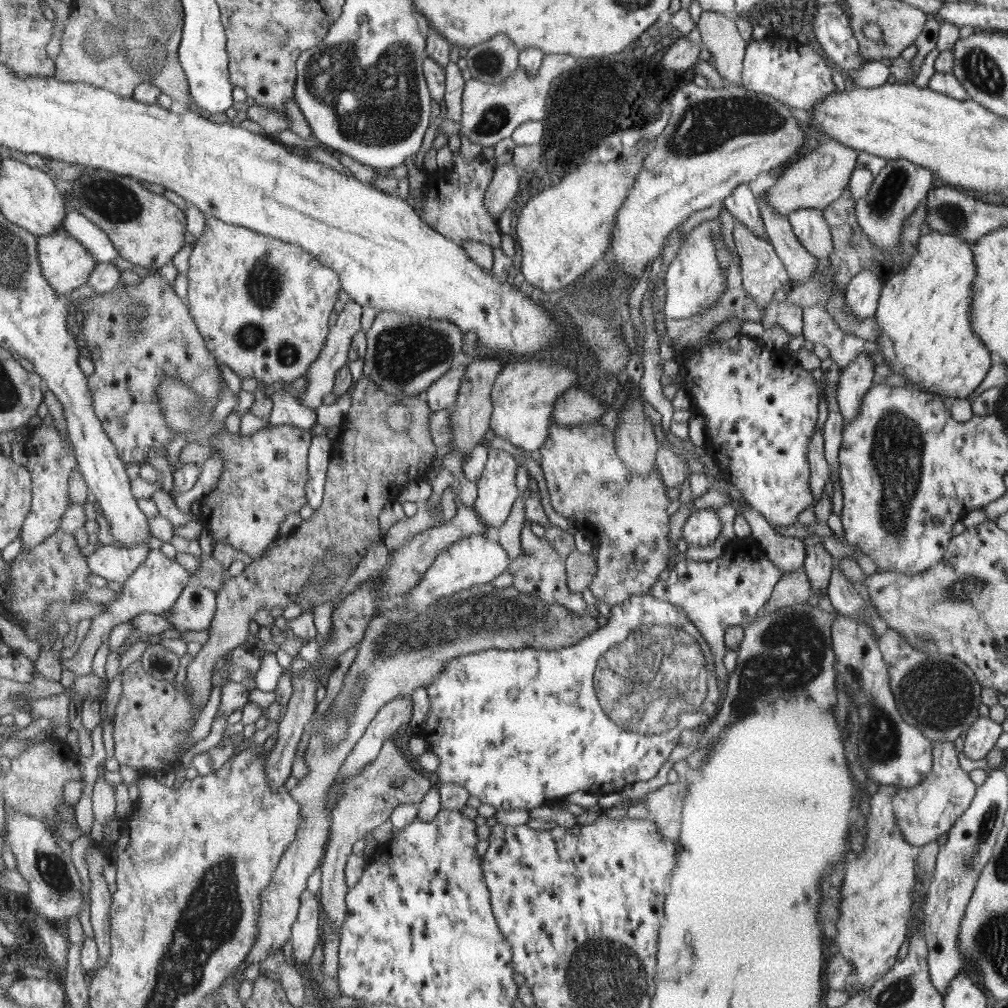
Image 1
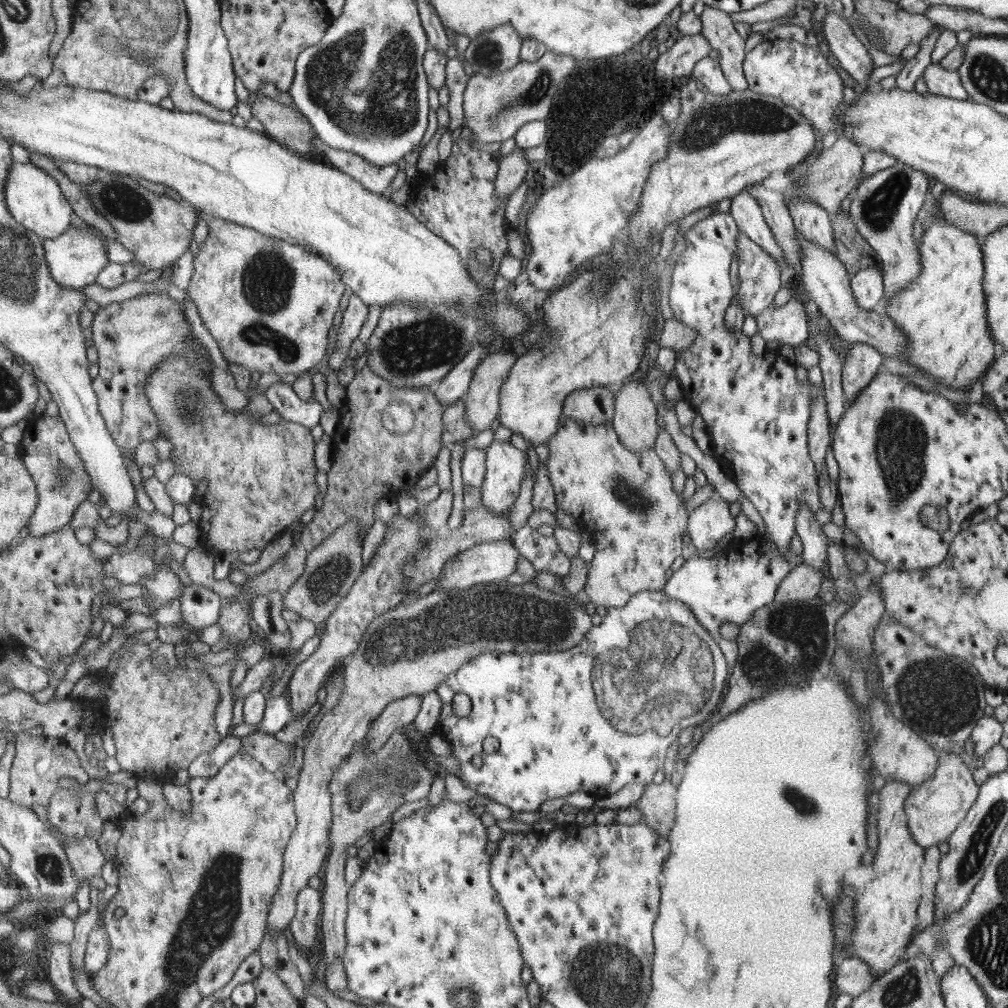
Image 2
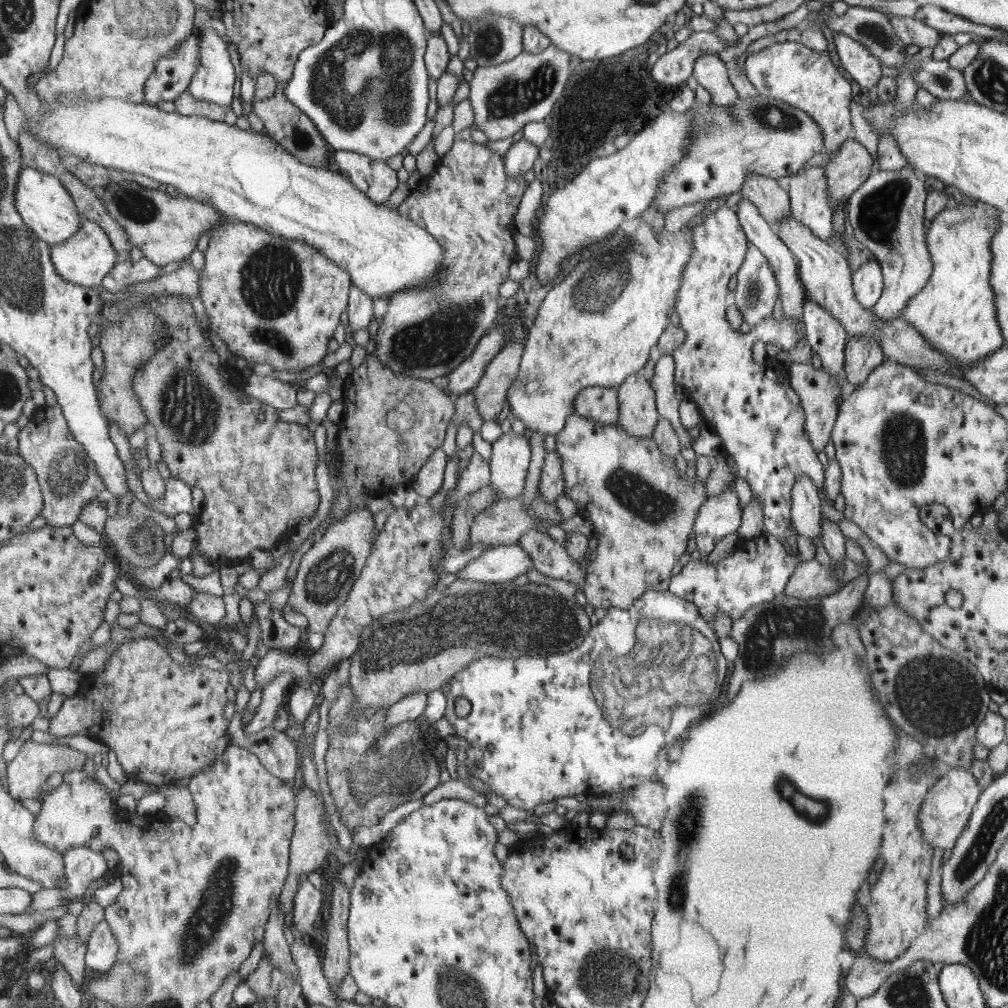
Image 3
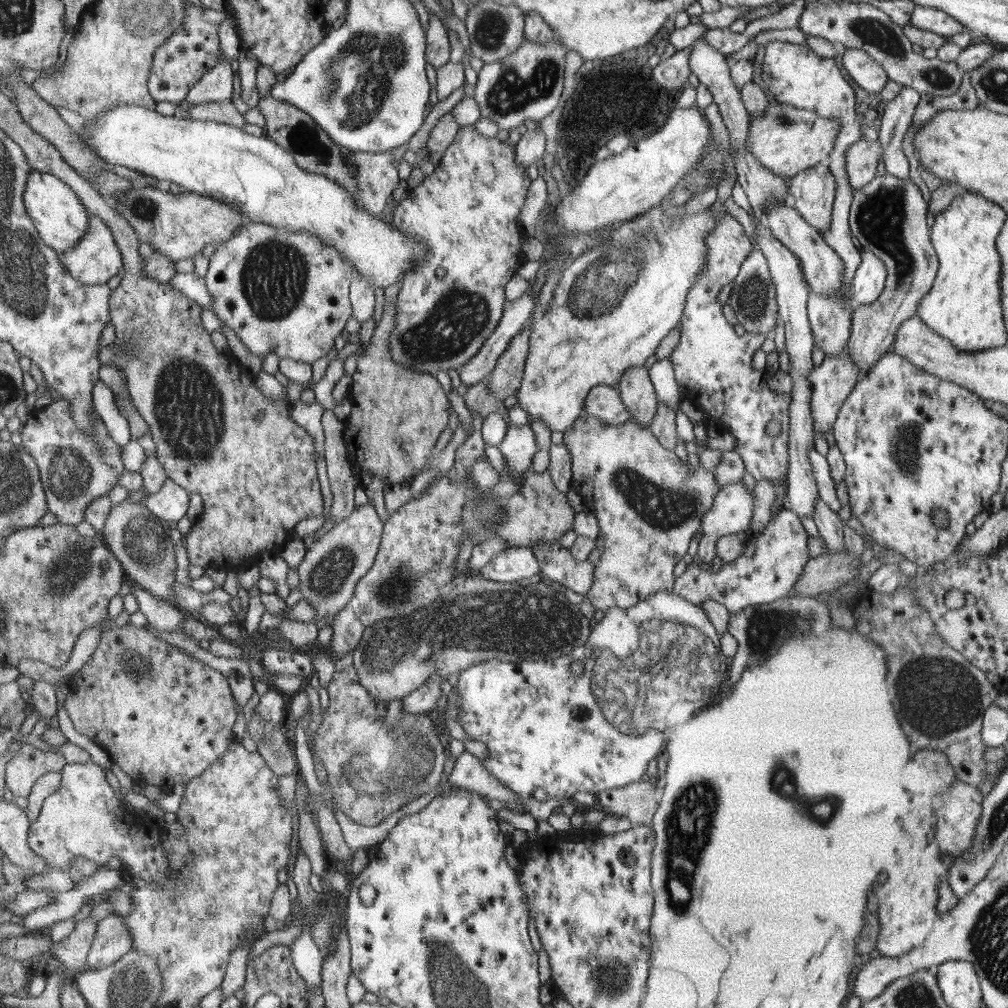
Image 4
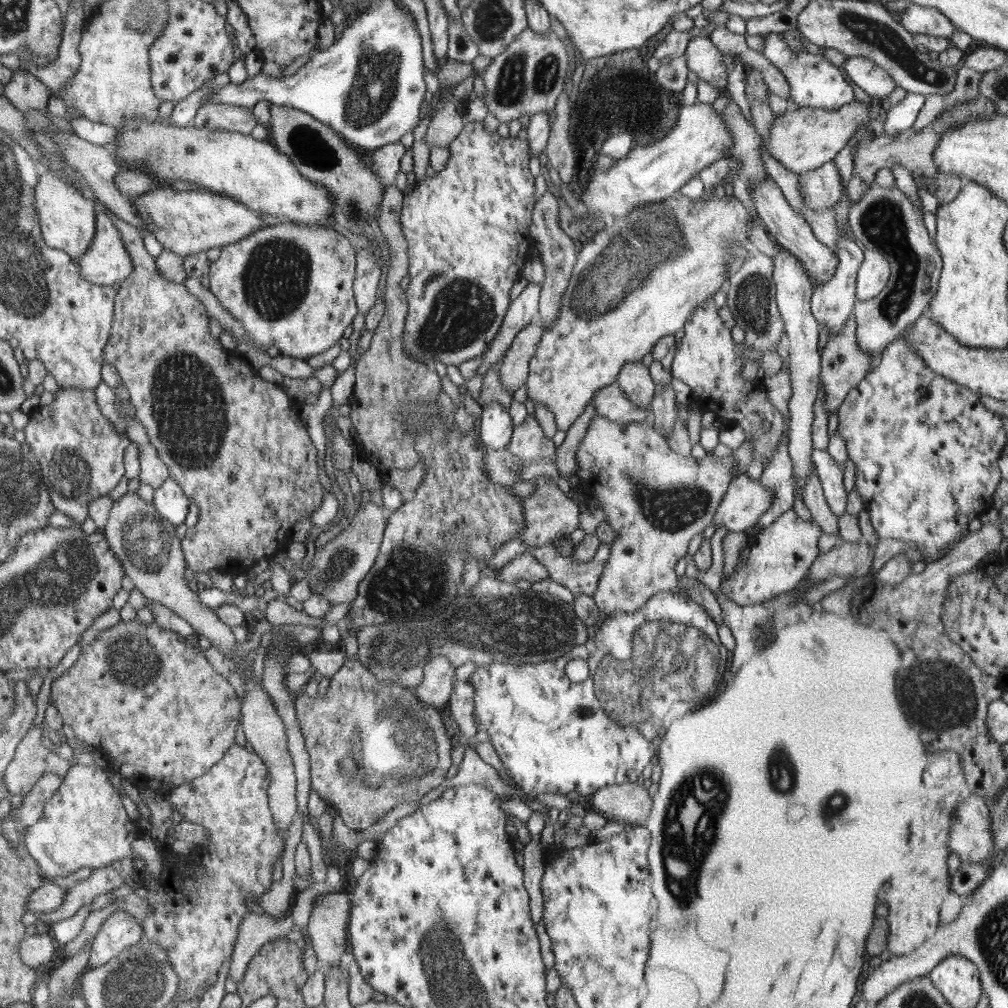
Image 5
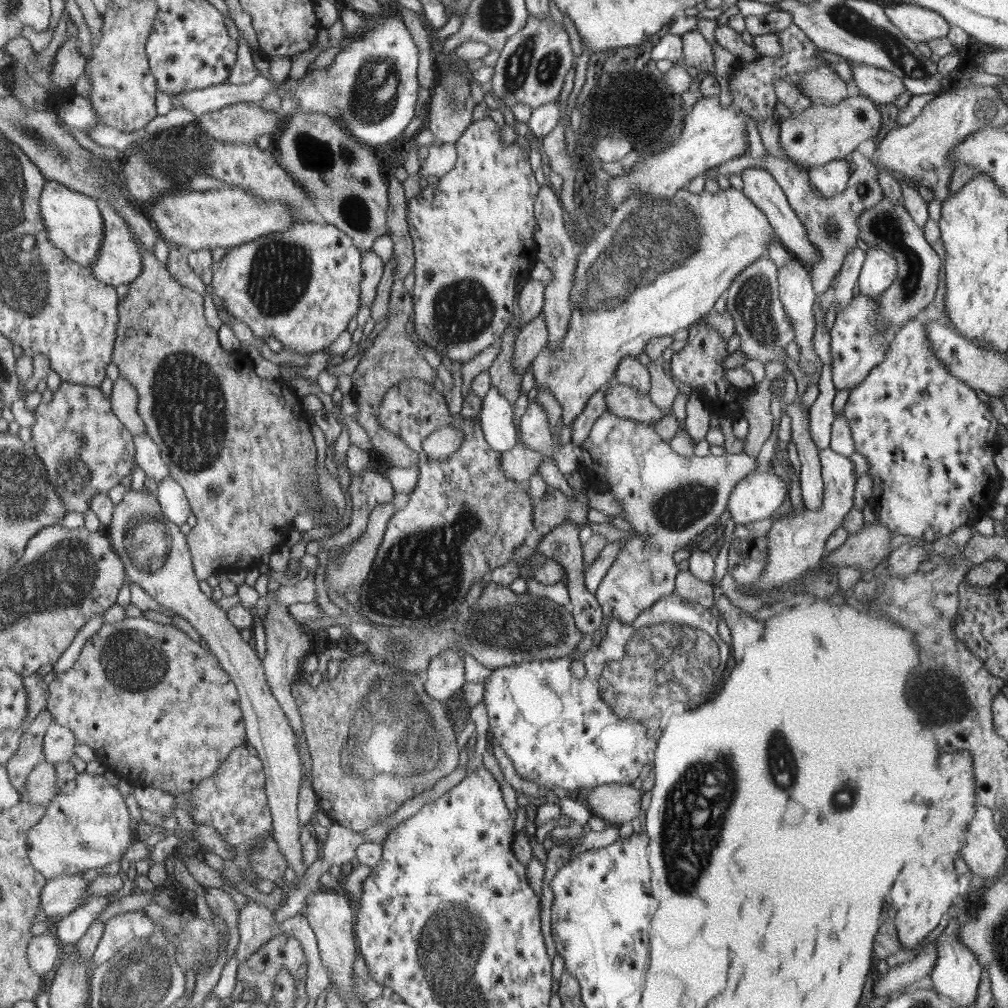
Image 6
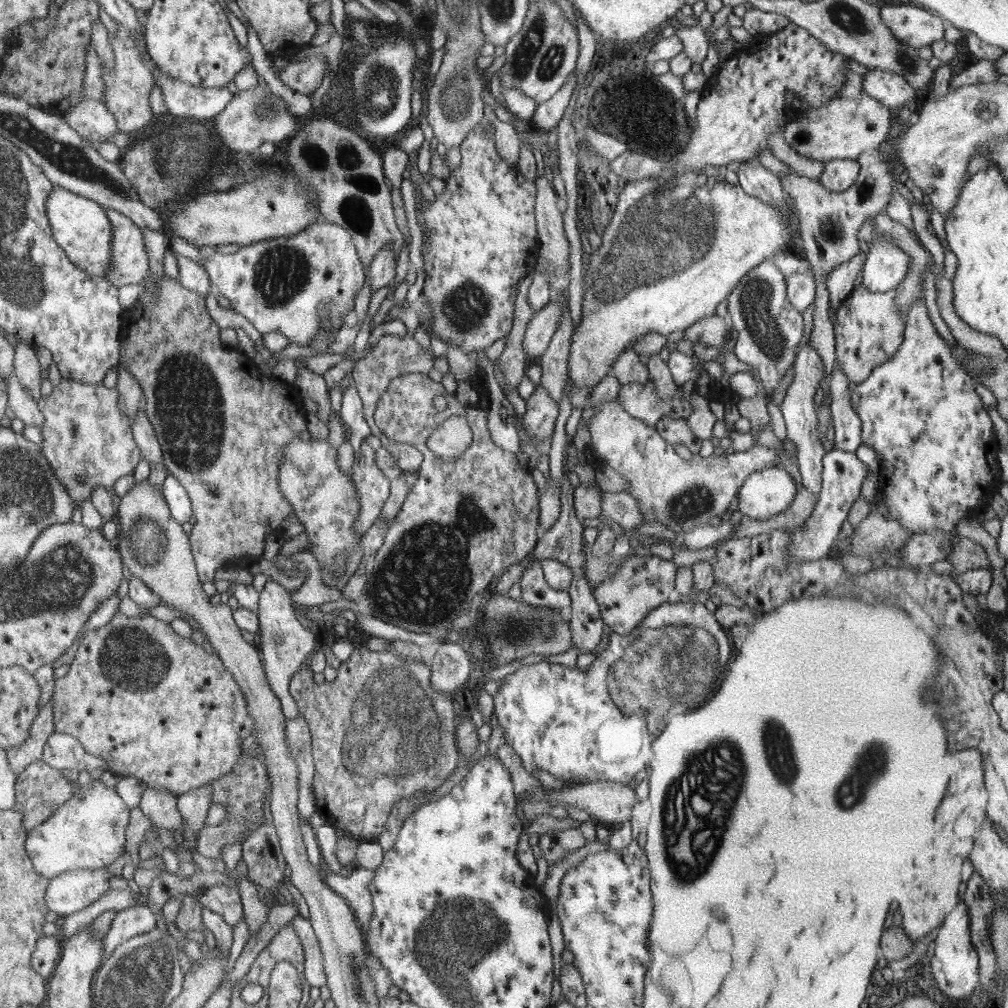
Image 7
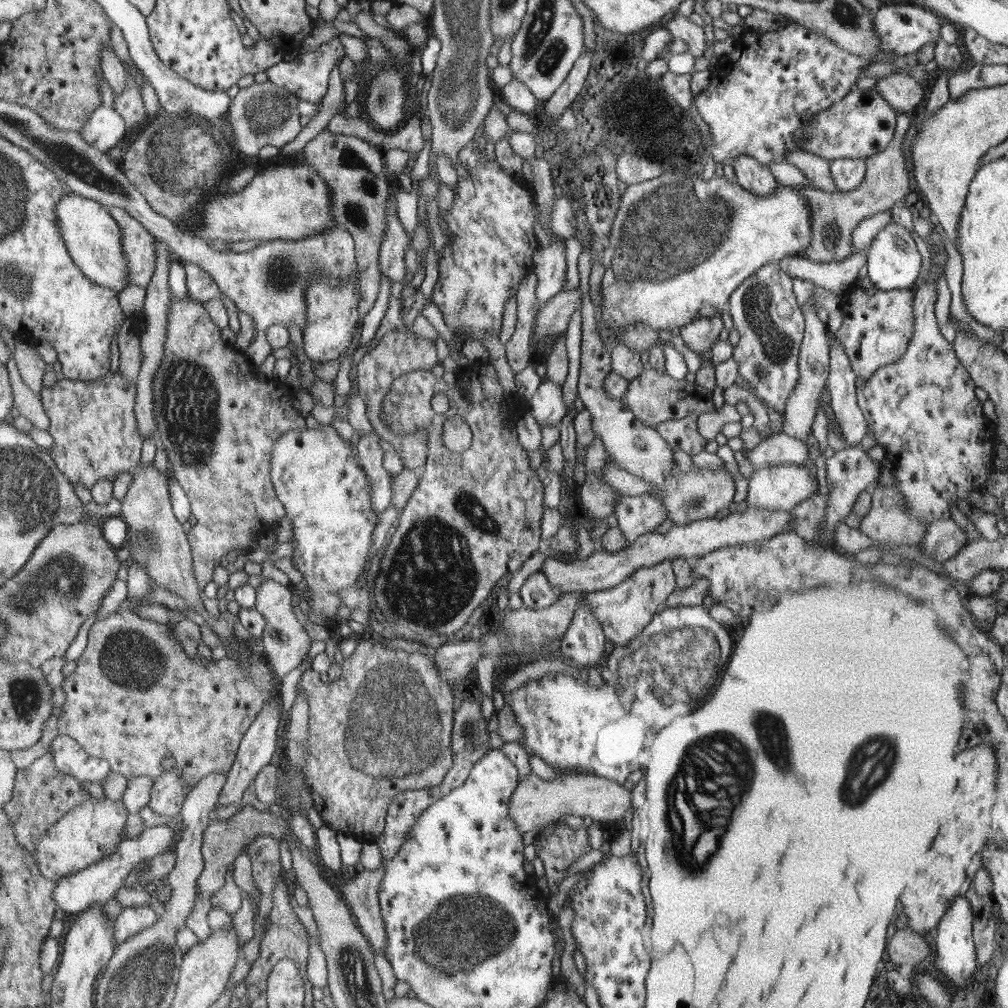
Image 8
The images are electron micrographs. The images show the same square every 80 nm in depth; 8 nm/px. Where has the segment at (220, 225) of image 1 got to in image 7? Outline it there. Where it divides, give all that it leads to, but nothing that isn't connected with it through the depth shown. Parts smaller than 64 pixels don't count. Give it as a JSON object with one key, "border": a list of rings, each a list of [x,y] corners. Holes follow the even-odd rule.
{"border":[[[315,223],[314,225],[307,226],[296,236],[282,236],[280,238],[262,240],[254,244],[242,246],[241,249],[230,254],[214,252],[212,256],[207,258],[205,267],[215,293],[226,297],[230,301],[231,309],[244,316],[244,318],[247,318],[254,325],[254,328],[260,332],[260,334],[264,336],[268,334],[268,332],[280,331],[288,337],[290,343],[295,342],[300,346],[310,346],[312,345],[313,340],[317,337],[317,334],[321,333],[322,329],[326,329],[334,334],[340,330],[340,328],[344,325],[345,314],[353,308],[354,304],[356,304],[356,296],[361,292],[365,285],[365,278],[367,277],[365,265],[361,261],[361,257],[357,253],[357,250],[354,250],[354,243],[355,242],[352,242],[352,235],[349,231],[344,230],[341,226],[330,223]],[[322,305],[326,305],[329,308],[329,310],[327,310],[327,314],[321,314]]]}

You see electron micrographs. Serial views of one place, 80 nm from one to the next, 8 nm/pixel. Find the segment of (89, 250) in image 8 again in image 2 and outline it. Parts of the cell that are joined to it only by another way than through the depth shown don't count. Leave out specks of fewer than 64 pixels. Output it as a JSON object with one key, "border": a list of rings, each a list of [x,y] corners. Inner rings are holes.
{"border":[[[31,163],[10,165],[9,178],[6,180],[6,208],[21,226],[28,228],[40,238],[58,238],[72,227],[75,211],[70,206],[61,186],[52,175]]]}

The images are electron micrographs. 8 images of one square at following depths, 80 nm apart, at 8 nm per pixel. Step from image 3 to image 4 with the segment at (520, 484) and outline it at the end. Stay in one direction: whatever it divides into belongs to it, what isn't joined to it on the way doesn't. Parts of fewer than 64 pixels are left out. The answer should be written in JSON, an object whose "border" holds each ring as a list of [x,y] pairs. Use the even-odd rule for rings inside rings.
{"border":[[[530,421],[522,428],[510,425],[505,439],[498,448],[506,457],[506,464],[512,472],[516,476],[521,474],[526,476],[526,472],[529,472],[533,466],[533,457],[539,449],[537,434],[533,431]]]}

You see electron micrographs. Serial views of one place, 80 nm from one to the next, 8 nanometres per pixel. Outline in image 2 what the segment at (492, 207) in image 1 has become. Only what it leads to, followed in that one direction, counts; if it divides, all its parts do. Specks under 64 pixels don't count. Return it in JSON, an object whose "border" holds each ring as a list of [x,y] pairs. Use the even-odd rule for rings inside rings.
{"border":[[[516,148],[508,156],[500,158],[500,170],[498,170],[496,186],[496,198],[510,198],[510,195],[525,181],[526,171],[529,167],[526,162],[524,150]]]}

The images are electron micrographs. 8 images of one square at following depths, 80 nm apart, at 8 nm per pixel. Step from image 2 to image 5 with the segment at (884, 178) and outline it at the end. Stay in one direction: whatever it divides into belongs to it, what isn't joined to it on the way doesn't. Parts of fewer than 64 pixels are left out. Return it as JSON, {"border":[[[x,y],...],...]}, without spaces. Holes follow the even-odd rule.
{"border":[[[876,182],[870,184],[862,199],[849,211],[849,226],[854,239],[862,242],[867,249],[884,255],[891,268],[890,279],[883,291],[870,300],[856,300],[853,310],[857,346],[876,359],[886,346],[921,317],[938,289],[942,257],[924,227],[922,211],[922,207],[914,207],[896,182],[891,189],[882,188]]]}

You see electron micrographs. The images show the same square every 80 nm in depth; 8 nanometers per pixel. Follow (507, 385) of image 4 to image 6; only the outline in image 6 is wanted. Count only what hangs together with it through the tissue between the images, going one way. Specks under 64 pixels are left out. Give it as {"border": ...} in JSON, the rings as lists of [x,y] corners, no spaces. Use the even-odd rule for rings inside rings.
{"border":[[[540,314],[528,324],[522,326],[515,340],[513,365],[515,371],[522,377],[533,360],[549,344],[549,334],[544,315]]]}

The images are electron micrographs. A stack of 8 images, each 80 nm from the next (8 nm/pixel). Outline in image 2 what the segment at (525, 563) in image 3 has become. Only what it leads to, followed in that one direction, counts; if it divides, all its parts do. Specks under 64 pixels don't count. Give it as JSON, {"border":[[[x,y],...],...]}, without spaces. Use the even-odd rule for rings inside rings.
{"border":[[[499,540],[498,542],[479,542],[476,546],[459,552],[457,556],[452,556],[450,559],[455,559],[454,563],[447,569],[443,568],[440,570],[439,578],[440,583],[434,592],[445,592],[446,589],[467,589],[477,584],[488,584],[504,582],[510,574],[516,572],[516,561],[518,560],[518,549],[508,541]]]}

